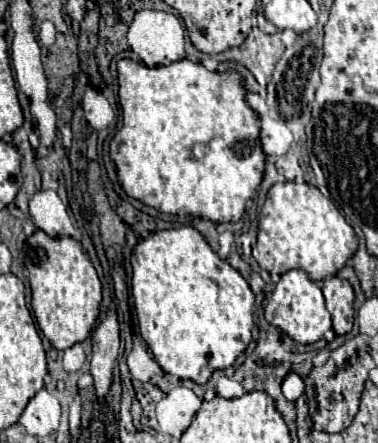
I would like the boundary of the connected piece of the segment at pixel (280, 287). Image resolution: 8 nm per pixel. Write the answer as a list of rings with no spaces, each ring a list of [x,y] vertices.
[[[288,270],[286,274],[282,274],[282,278],[278,280],[278,284],[264,308],[264,316],[266,316],[268,324],[282,330],[298,344],[314,344],[324,336],[326,330],[332,328],[330,312],[324,306],[322,290],[316,282],[312,282],[306,276],[304,270]]]

